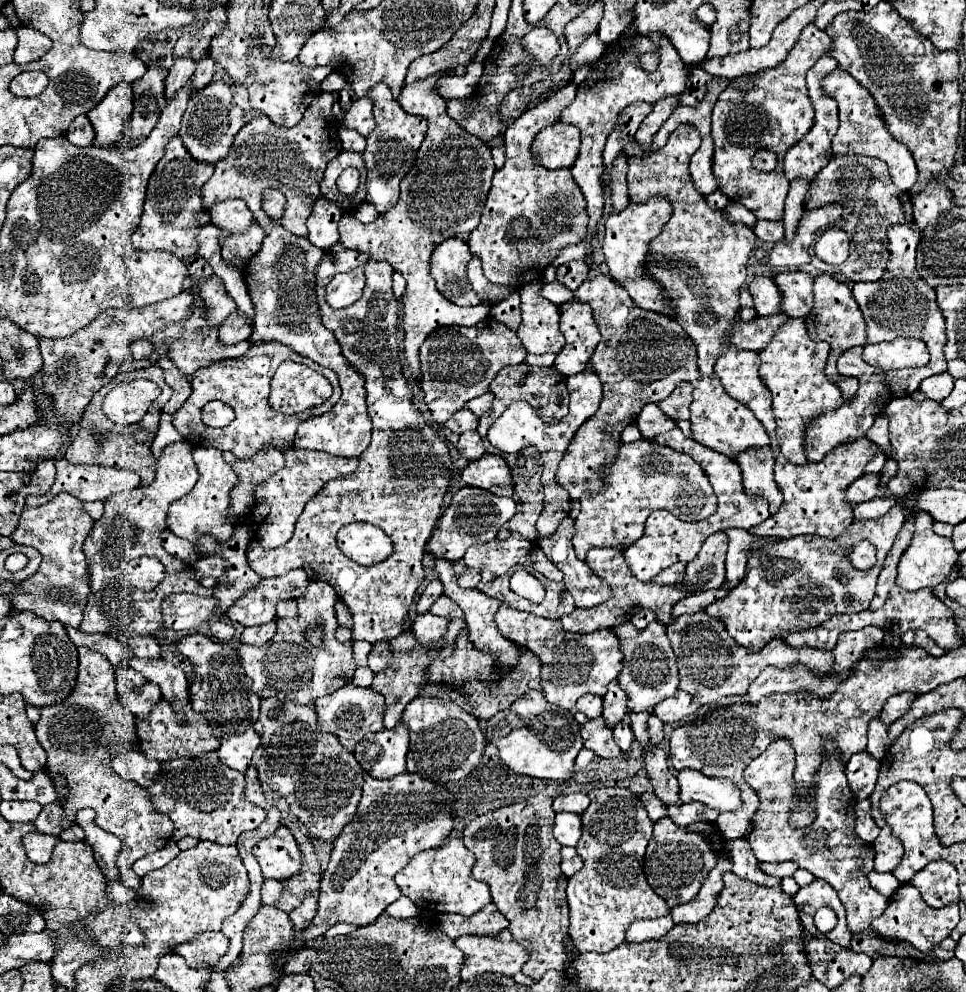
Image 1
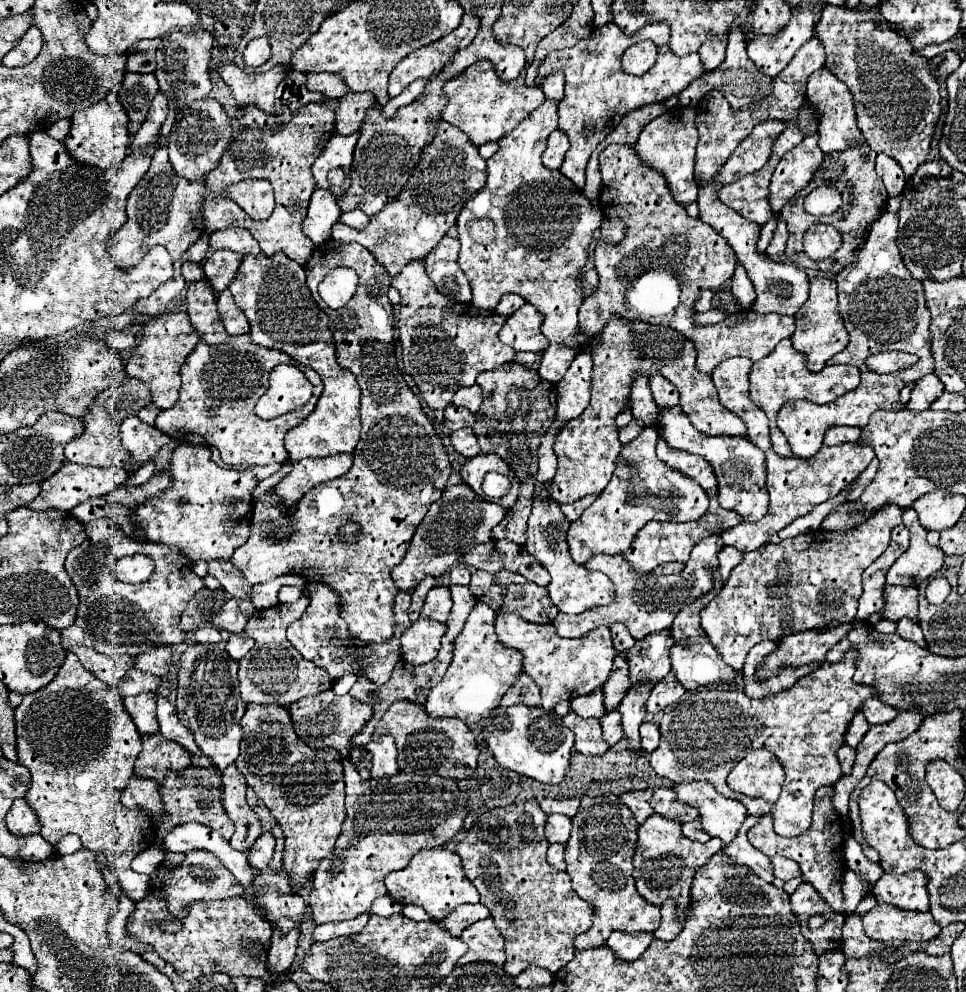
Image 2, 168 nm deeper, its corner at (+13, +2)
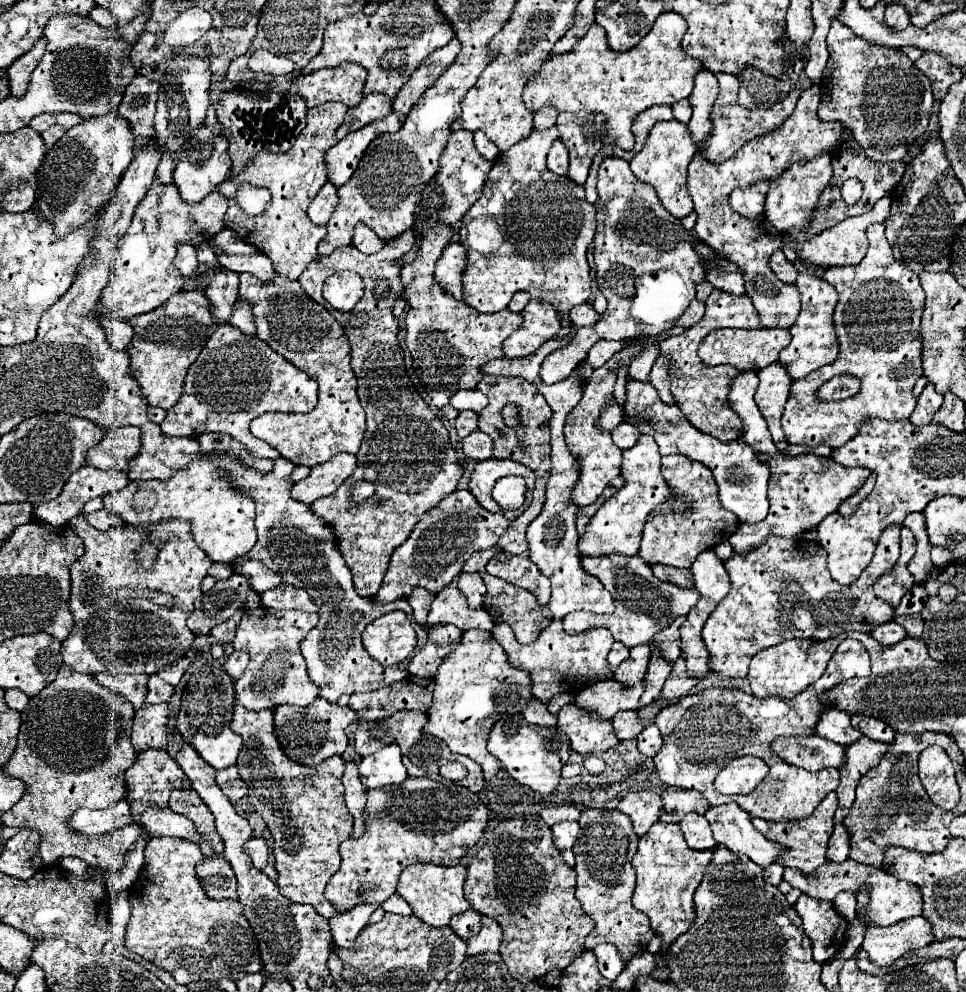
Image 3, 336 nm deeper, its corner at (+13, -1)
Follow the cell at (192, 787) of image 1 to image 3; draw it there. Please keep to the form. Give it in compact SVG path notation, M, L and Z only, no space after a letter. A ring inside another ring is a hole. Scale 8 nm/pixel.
M173 790L169 798L169 808L173 808L177 814L185 814L187 818L191 818L199 834L211 840L213 848L219 854L223 852L223 842L221 842L221 836L217 834L213 814L209 814L209 808L205 806L205 802L201 802L201 798L197 798L195 790Z

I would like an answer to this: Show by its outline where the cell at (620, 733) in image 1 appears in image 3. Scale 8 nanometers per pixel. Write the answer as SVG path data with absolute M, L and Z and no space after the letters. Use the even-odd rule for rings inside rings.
M617 712L611 718L611 724L613 724L615 736L619 740L631 740L643 730L643 724L641 724L637 712Z

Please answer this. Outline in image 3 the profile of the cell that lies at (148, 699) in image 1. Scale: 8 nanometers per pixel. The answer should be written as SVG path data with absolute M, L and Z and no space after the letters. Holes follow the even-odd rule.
M145 704L135 712L131 742L137 752L147 748L167 748L167 704Z

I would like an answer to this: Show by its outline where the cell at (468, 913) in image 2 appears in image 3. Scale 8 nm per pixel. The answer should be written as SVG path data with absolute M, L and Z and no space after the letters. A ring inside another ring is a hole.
M467 910L467 912L461 912L461 914L453 916L449 926L453 928L453 932L459 938L467 940L469 936L477 934L477 930L481 930L481 916L475 910Z

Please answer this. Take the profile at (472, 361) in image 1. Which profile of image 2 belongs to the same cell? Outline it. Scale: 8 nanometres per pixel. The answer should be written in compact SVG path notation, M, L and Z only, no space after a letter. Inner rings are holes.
M423 259L411 261L391 285L401 293L397 327L405 371L415 379L421 397L431 409L449 407L457 389L473 385L479 373L497 369L513 359L515 351L505 347L497 337L505 317L441 295L425 273Z

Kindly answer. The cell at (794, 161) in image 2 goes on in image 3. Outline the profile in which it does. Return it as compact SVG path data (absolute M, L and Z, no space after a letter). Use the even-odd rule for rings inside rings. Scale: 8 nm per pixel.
M819 154L809 162L797 162L797 166L789 166L789 170L785 170L785 174L781 174L781 178L773 180L769 186L767 200L765 200L765 218L779 232L787 232L789 228L807 228L811 210L815 208L819 194L829 184L831 174L833 172L831 172L829 154Z

